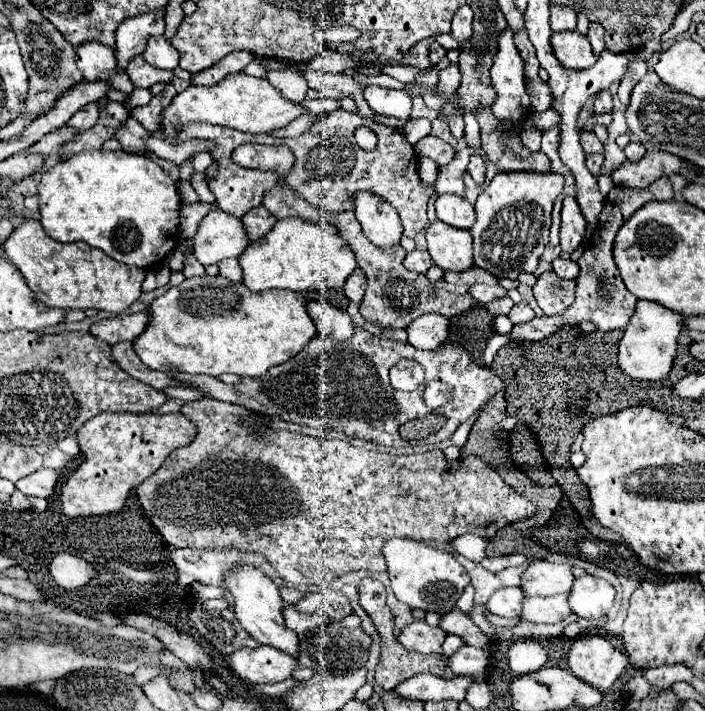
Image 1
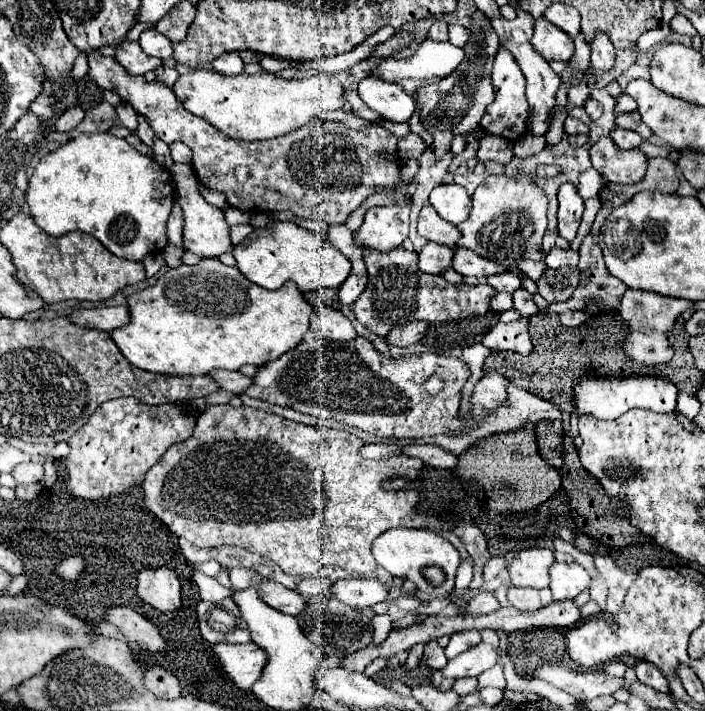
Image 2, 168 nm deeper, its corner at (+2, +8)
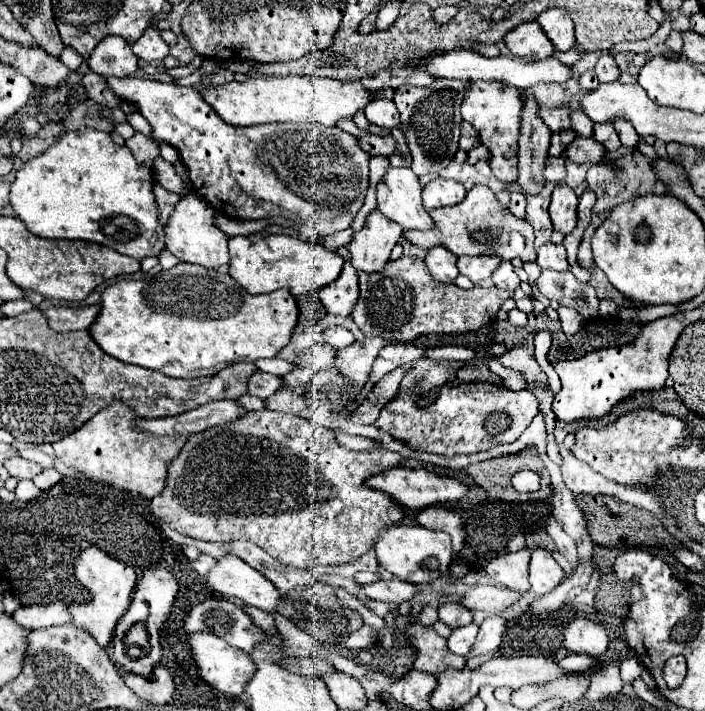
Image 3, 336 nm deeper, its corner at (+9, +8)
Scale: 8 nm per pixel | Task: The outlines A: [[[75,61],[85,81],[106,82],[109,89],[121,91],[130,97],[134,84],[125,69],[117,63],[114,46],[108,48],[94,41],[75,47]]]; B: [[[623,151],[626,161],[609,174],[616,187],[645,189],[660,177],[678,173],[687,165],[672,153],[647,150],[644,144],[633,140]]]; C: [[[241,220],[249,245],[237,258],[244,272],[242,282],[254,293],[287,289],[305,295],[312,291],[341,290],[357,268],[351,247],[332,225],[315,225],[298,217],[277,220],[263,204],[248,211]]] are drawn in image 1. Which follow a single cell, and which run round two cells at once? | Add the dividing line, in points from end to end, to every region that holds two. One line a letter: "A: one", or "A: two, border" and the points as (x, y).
A: one
B: two, border (647, 150), (642, 158), (634, 162), (626, 158)
C: two, border (277, 220), (265, 234), (249, 242)

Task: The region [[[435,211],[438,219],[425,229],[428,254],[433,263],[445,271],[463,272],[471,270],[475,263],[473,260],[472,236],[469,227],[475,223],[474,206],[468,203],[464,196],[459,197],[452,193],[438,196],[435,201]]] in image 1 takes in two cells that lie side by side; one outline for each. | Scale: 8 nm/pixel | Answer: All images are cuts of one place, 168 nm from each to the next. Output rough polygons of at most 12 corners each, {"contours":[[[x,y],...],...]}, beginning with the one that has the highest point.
{"contours":[[[438,196],[438,219],[458,229],[475,223],[474,206],[464,196]],[[435,219],[428,254],[444,272],[474,267],[469,230]]]}

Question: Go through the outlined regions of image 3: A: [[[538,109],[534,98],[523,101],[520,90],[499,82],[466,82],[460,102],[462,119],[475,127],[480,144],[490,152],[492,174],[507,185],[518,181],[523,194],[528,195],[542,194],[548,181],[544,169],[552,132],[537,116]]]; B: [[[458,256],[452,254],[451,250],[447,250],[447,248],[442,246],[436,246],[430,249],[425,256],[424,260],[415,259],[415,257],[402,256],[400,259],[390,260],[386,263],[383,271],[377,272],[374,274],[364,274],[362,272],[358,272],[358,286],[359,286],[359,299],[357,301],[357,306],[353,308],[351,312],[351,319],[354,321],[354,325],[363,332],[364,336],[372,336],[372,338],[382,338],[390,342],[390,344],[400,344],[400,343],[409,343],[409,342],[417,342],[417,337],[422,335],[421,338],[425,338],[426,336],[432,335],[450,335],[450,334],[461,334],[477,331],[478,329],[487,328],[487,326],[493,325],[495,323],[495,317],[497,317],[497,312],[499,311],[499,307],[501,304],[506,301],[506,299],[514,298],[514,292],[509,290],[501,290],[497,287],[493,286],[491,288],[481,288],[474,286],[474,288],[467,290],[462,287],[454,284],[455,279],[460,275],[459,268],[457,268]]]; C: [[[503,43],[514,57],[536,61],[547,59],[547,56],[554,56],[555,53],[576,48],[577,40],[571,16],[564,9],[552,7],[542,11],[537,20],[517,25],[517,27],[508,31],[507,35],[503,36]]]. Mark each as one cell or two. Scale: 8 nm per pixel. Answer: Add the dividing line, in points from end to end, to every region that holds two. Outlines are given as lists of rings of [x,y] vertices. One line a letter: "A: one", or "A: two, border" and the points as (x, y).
A: two, border (524, 101), (517, 139), (518, 180)
B: two, border (424, 260), (424, 264), (433, 277), (441, 282), (453, 284)
C: two, border (537, 20), (536, 22), (550, 41), (555, 52)

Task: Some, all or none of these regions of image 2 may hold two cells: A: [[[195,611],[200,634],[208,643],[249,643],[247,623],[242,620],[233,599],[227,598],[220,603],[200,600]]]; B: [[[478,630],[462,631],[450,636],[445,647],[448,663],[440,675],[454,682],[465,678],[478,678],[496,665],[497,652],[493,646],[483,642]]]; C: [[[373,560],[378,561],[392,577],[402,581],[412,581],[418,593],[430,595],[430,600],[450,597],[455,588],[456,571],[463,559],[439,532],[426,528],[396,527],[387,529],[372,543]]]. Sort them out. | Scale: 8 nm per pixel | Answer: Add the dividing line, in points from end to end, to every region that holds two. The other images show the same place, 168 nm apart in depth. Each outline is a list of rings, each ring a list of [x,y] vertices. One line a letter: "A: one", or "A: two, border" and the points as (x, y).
A: one
B: two, border (482, 641), (465, 650), (448, 660)
C: one

